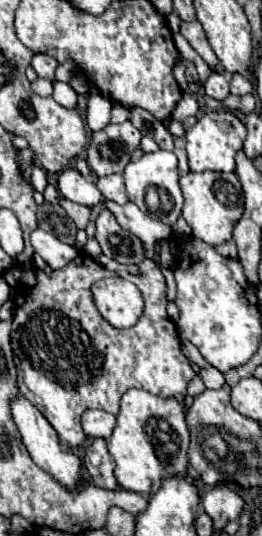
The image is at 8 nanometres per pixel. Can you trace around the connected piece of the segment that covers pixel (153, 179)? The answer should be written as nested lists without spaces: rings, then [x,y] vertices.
[[[172,151],[146,153],[138,161],[128,163],[124,169],[124,181],[128,199],[138,205],[144,213],[150,213],[144,203],[144,193],[150,185],[166,189],[174,201],[173,209],[165,213],[166,224],[173,226],[181,216],[184,198],[178,185],[178,159]]]

